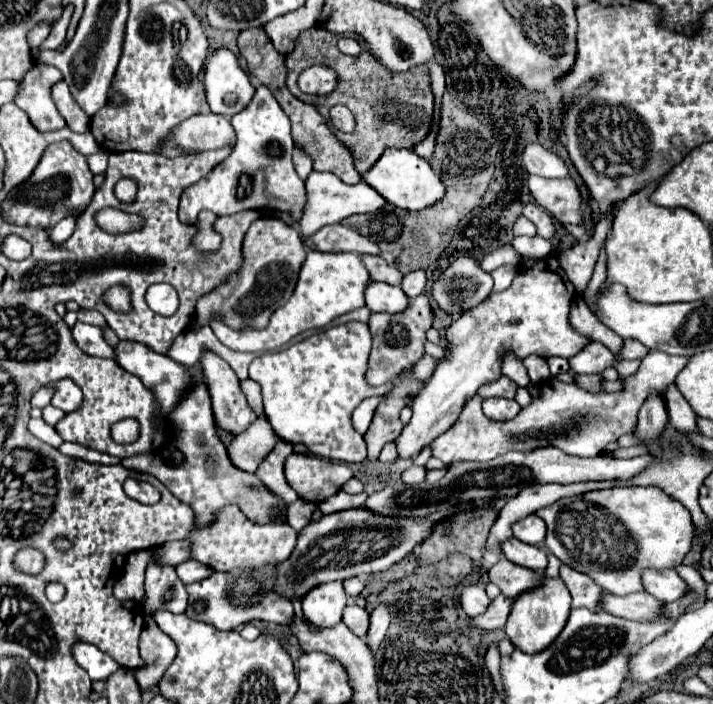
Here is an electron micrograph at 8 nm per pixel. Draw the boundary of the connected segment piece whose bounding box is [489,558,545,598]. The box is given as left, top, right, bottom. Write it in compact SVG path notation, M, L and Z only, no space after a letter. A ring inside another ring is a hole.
M507 558L501 564L489 568L489 580L501 588L501 592L509 598L517 598L545 582L545 576L539 572L529 572L529 568L521 568Z

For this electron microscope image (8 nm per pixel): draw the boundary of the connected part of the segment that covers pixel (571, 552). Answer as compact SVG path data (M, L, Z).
M653 486L585 492L557 500L535 514L547 524L547 550L615 596L643 592L641 574L647 568L679 566L691 550L695 532L689 510Z

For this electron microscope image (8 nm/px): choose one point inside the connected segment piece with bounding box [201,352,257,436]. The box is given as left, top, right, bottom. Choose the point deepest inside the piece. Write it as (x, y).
(233, 414)

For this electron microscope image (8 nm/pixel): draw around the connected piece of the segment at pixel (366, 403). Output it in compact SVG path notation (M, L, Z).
M365 398L351 414L353 418L353 428L359 432L359 434L365 434L367 428L369 428L369 420L373 418L373 412L377 410L377 404L379 404L379 398Z

